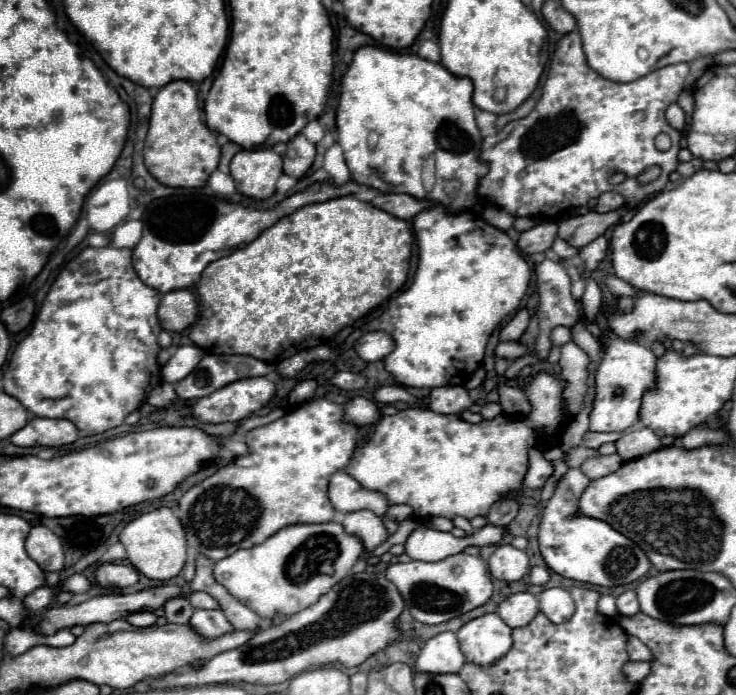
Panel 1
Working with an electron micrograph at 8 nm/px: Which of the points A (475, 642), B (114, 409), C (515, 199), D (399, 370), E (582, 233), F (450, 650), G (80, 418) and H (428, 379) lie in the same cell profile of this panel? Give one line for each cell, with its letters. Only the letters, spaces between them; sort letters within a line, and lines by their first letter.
A
B G
C
D H
E
F

